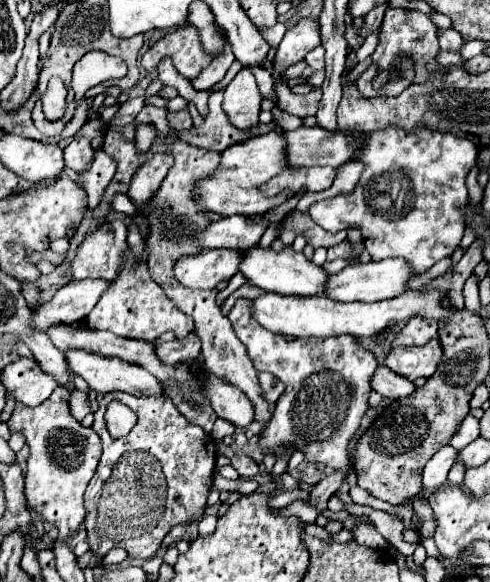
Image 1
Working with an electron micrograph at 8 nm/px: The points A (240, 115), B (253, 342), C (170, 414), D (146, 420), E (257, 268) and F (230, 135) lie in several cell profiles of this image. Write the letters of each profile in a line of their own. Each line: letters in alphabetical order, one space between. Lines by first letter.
A
B
C D
E
F

